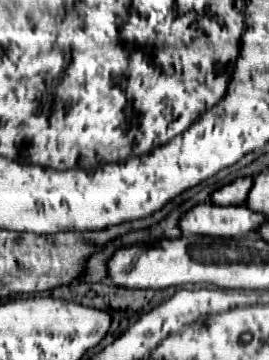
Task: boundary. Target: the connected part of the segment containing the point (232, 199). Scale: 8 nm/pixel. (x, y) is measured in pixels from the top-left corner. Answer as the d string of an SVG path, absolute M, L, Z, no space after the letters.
M244 177L244 179L236 179L230 185L224 185L222 189L218 189L216 193L212 193L212 201L216 205L244 205L248 199L248 193L252 189L252 179Z

